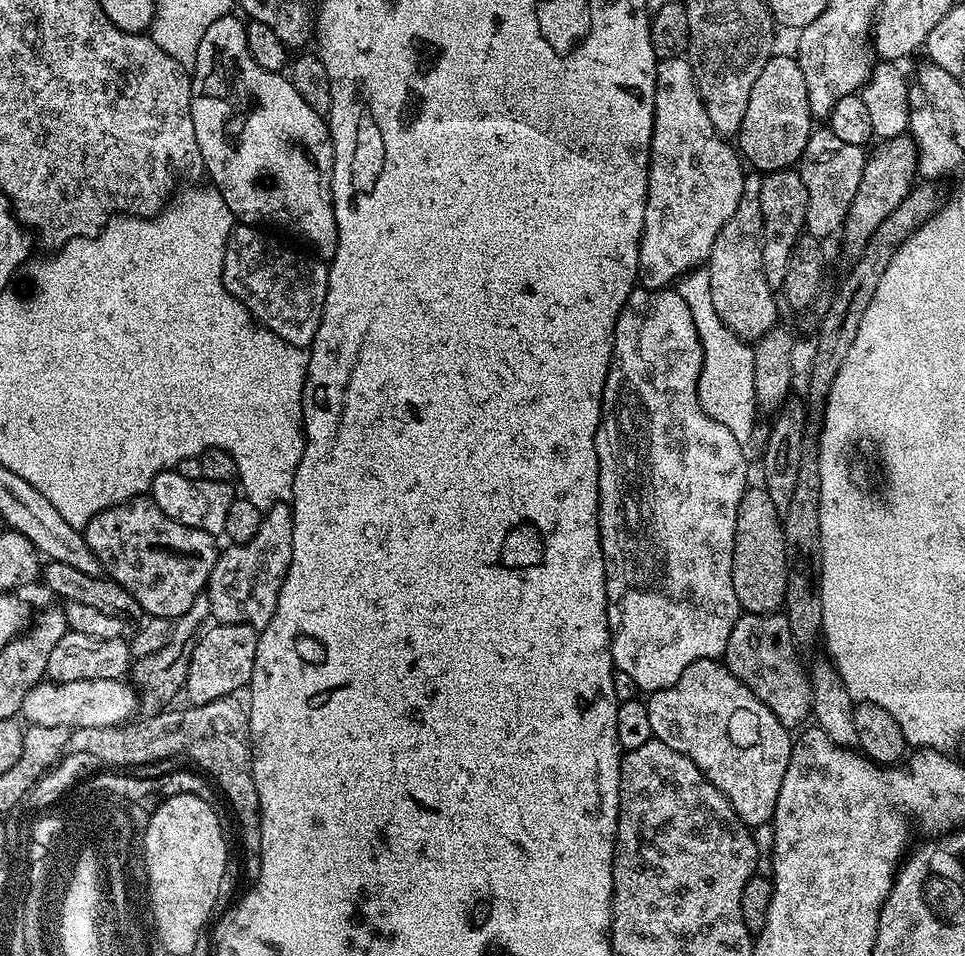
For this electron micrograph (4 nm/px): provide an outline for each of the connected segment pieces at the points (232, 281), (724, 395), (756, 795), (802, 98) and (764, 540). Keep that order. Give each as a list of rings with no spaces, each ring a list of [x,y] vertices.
[[[243,222],[233,227],[224,255],[224,289],[244,303],[257,324],[269,328],[287,344],[307,349],[322,322],[329,265],[320,258],[311,260],[260,232],[259,227]]]
[[[707,267],[693,268],[691,272],[681,276],[678,291],[686,306],[690,306],[690,314],[694,318],[694,326],[698,330],[698,338],[704,351],[704,361],[698,378],[700,405],[706,410],[706,414],[722,422],[722,426],[726,426],[726,430],[730,430],[734,438],[748,442],[752,433],[757,431],[758,418],[750,418],[748,422],[748,384],[740,384],[740,376],[748,376],[748,360],[740,360],[740,347],[745,341],[734,335],[724,325],[722,318],[718,318],[718,310],[714,310],[714,298],[710,298]]]
[[[719,659],[690,662],[690,666],[686,666],[686,670],[682,670],[682,678],[678,678],[678,682],[674,682],[668,688],[663,688],[662,690],[651,693],[651,695],[647,697],[646,703],[648,713],[650,714],[650,726],[652,727],[653,737],[662,742],[666,742],[666,746],[670,746],[670,750],[678,750],[678,754],[682,754],[686,758],[693,760],[698,766],[698,770],[702,770],[704,777],[732,803],[732,808],[740,816],[740,821],[749,826],[767,824],[771,821],[774,810],[776,809],[776,803],[778,802],[778,790],[782,790],[782,778],[786,778],[786,766],[790,762],[790,754],[792,753],[794,740],[791,735],[788,737],[789,729],[773,714],[770,706],[766,706],[761,702],[761,700],[728,669],[727,664],[721,662]]]
[[[773,54],[762,66],[762,74],[758,74],[758,82],[754,82],[754,90],[750,90],[750,102],[746,106],[746,118],[742,118],[742,126],[738,133],[738,151],[749,165],[753,164],[760,174],[777,172],[783,168],[799,165],[800,156],[806,150],[806,142],[814,131],[814,117],[810,110],[810,94],[806,90],[806,78],[802,74],[800,64],[795,55],[780,56]]]
[[[762,486],[747,488],[738,506],[732,577],[734,594],[744,612],[766,614],[777,611],[783,605],[787,594],[788,568],[782,513]]]

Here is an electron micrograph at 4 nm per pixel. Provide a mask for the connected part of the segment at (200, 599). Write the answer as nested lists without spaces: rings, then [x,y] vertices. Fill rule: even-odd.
[[[201,594],[197,596],[194,606],[190,606],[190,610],[186,610],[186,614],[176,617],[172,625],[169,644],[163,646],[162,650],[158,650],[157,653],[149,654],[133,663],[130,669],[130,680],[138,689],[138,696],[142,701],[143,707],[145,704],[148,708],[156,708],[152,710],[163,709],[168,706],[163,706],[163,704],[170,703],[176,695],[179,697],[183,693],[186,674],[190,670],[192,645],[196,643],[198,633],[201,631],[200,623],[204,619],[207,621],[211,614],[212,611],[210,610],[210,602],[207,595]]]

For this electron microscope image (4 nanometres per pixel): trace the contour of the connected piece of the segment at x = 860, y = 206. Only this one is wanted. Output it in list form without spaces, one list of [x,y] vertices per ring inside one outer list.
[[[911,135],[890,137],[877,144],[877,148],[865,159],[862,182],[858,182],[858,194],[854,194],[854,202],[844,219],[842,237],[844,236],[844,244],[852,251],[852,254],[859,254],[863,250],[870,242],[871,236],[878,230],[878,226],[886,221],[887,216],[906,198],[918,180],[916,179],[916,176],[918,177],[918,149]]]

